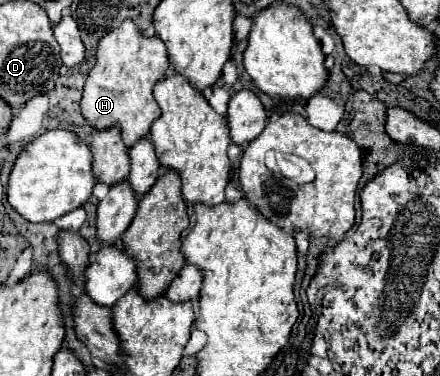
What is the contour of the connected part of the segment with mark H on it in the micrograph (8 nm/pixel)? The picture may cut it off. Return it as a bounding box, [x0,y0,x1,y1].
[82,21,168,149]

